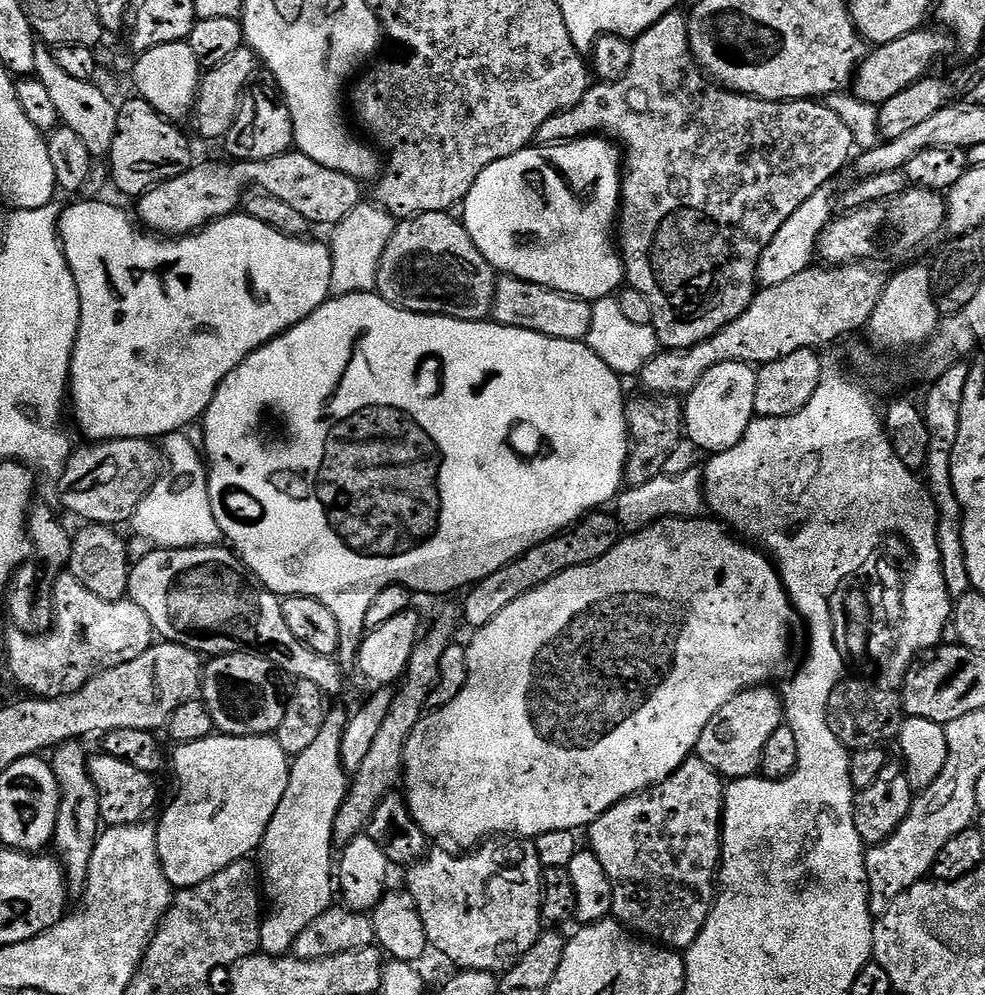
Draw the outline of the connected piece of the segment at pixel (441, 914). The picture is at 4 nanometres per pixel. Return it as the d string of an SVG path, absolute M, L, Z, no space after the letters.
M489 838L471 854L451 856L448 852L429 851L423 860L407 869L406 890L414 898L426 938L446 959L460 970L503 974L515 966L538 942L542 931L540 919L540 882L542 869L538 850L528 838Z

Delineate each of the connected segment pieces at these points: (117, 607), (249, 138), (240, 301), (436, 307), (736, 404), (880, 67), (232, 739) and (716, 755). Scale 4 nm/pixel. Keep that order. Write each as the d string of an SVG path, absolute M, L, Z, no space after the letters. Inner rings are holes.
M61 574L56 577L56 583L52 588L52 626L47 632L43 634L29 634L12 630L9 633L9 636L4 640L4 656L8 659L8 672L12 675L12 680L18 687L25 688L28 691L25 693L42 700L53 700L59 696L74 694L78 690L82 690L82 686L86 686L86 682L90 678L94 678L111 668L122 666L126 662L134 662L134 658L146 654L146 650L151 648L154 643L150 614L146 614L146 610L142 610L142 606L138 606L133 600L127 598L118 601L103 601L102 598L98 598L97 595L92 594L90 590L86 590L84 586L80 585L71 574Z
M268 74L253 76L250 86L244 89L240 109L222 141L222 147L232 155L229 157L233 161L265 160L281 156L283 152L289 151L293 144L290 110L285 106L275 80Z
M80 200L66 207L60 214L60 242L64 246L66 262L74 274L80 299L80 325L76 335L76 345L72 355L72 375L70 377L70 412L76 415L76 424L89 436L89 441L101 440L152 440L163 438L171 432L187 429L203 417L205 410L216 393L216 387L230 375L250 354L254 354L271 340L298 326L314 310L318 310L330 298L330 266L332 253L329 245L315 244L312 238L278 234L266 222L258 222L247 214L222 216L212 221L207 228L200 229L179 238L161 238L149 234L134 223L120 208L107 204L104 200Z
M427 212L421 216L411 216L409 220L399 221L390 242L386 246L386 254L382 254L382 262L378 266L376 273L378 274L376 292L386 302L403 308L405 312L423 312L425 316L449 316L455 320L474 321L485 321L492 313L492 296L496 293L498 274L492 264L486 262L486 258L478 250L478 246L474 246L474 242L470 238L470 234L465 230L463 223L448 218L446 212Z
M727 360L718 366L710 366L706 374L694 386L694 390L689 392L683 401L684 409L684 436L694 446L704 454L715 454L730 450L730 446L738 446L742 442L742 434L750 426L750 422L756 419L754 410L754 390L758 390L757 369L750 364L744 364L740 360Z
M930 26L919 28L916 32L906 34L902 38L894 38L894 42L875 45L865 55L863 62L854 73L854 88L856 96L864 104L879 106L890 102L894 94L902 94L911 84L917 84L929 75L928 72L943 56L954 52L954 37L951 32L939 27L930 29Z
M213 734L202 738L198 742L176 744L174 750L176 750L176 753L174 753L173 756L171 753L170 768L176 771L176 780L180 783L180 793L177 794L176 801L165 810L164 817L161 818L160 824L157 823L155 825L156 845L158 846L160 865L166 874L166 878L172 884L173 889L183 890L185 888L198 886L198 882L206 882L210 878L214 878L214 874L226 870L226 866L251 857L253 853L259 849L262 838L266 834L266 826L270 826L270 818L274 818L274 810L278 810L278 802L282 802L282 798L286 794L290 757L282 750L282 746L278 746L275 735L225 736L223 734Z
M772 686L747 688L730 698L730 702L726 702L726 706L722 706L710 722L706 722L706 730L702 730L702 738L698 738L696 743L695 755L729 781L757 775L762 762L762 749L770 734L774 734L774 730L778 730L783 723L784 701L779 691L775 692Z

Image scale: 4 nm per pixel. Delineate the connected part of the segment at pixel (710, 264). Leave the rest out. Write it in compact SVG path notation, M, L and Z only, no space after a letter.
M673 10L666 13L661 20L654 22L654 26L650 26L641 36L635 37L632 49L634 50L634 58L630 62L630 70L626 70L626 74L622 78L611 82L596 82L589 87L588 93L582 98L582 102L578 102L578 106L574 106L565 112L554 114L554 118L546 118L546 122L542 122L542 126L538 130L535 143L540 146L550 144L562 144L569 140L578 140L581 138L592 138L597 134L603 134L605 137L611 138L622 149L622 179L620 181L620 211L618 213L618 251L621 260L624 261L624 279L627 287L638 290L638 294L646 294L646 302L650 302L650 310L654 310L654 318L652 319L652 329L658 334L661 345L665 349L675 350L678 348L693 348L698 346L704 340L708 340L714 334L718 334L718 330L722 330L726 326L730 326L730 322L734 322L734 318L738 318L750 306L750 302L755 298L758 291L758 281L756 278L756 264L762 258L762 250L766 250L766 246L774 238L774 234L778 234L778 230L782 230L782 222L786 222L786 218L790 218L790 214L794 214L794 210L798 210L798 206L802 206L802 202L806 202L806 198L810 198L815 192L821 191L828 183L843 170L849 167L850 161L853 159L852 152L852 128L835 112L832 108L827 108L827 103L811 100L757 100L754 96L743 96L740 92L729 92L728 89L720 87L715 80L704 75L703 68L697 64L696 59L692 56L692 51L688 45L688 17L680 10Z

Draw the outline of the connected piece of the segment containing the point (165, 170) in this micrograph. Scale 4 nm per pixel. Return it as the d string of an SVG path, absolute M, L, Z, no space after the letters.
M133 98L119 105L110 161L112 180L122 195L139 198L162 182L170 182L170 178L178 178L192 168L192 148L176 128L179 127L173 121L167 120L142 99Z

